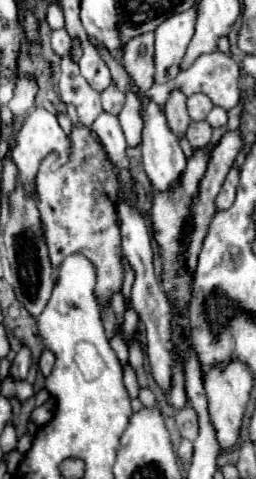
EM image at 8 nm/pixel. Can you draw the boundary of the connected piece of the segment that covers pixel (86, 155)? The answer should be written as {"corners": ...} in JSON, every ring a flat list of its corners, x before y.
{"corners":[[76,128,70,134,72,140,72,158,68,164,58,166,56,160,58,156,50,154,38,170,38,180,36,180,36,188,38,188,38,196,40,196,40,216,42,216,42,224,44,224,44,232,46,232,46,242,50,248,50,260,54,264,54,270,58,270,58,264,74,254,80,252,84,256,88,256,94,266,96,266,96,274,98,274,98,282,96,282,96,294,102,302,108,302,110,296,114,292,120,290,122,286,122,278,124,278,124,268,120,264,122,258,122,246,120,246,120,228,116,226,116,200,118,200,118,180,116,174,112,172,112,166,106,158,106,152,102,150,102,146,98,142,94,142,94,138,90,136,90,128]]}

